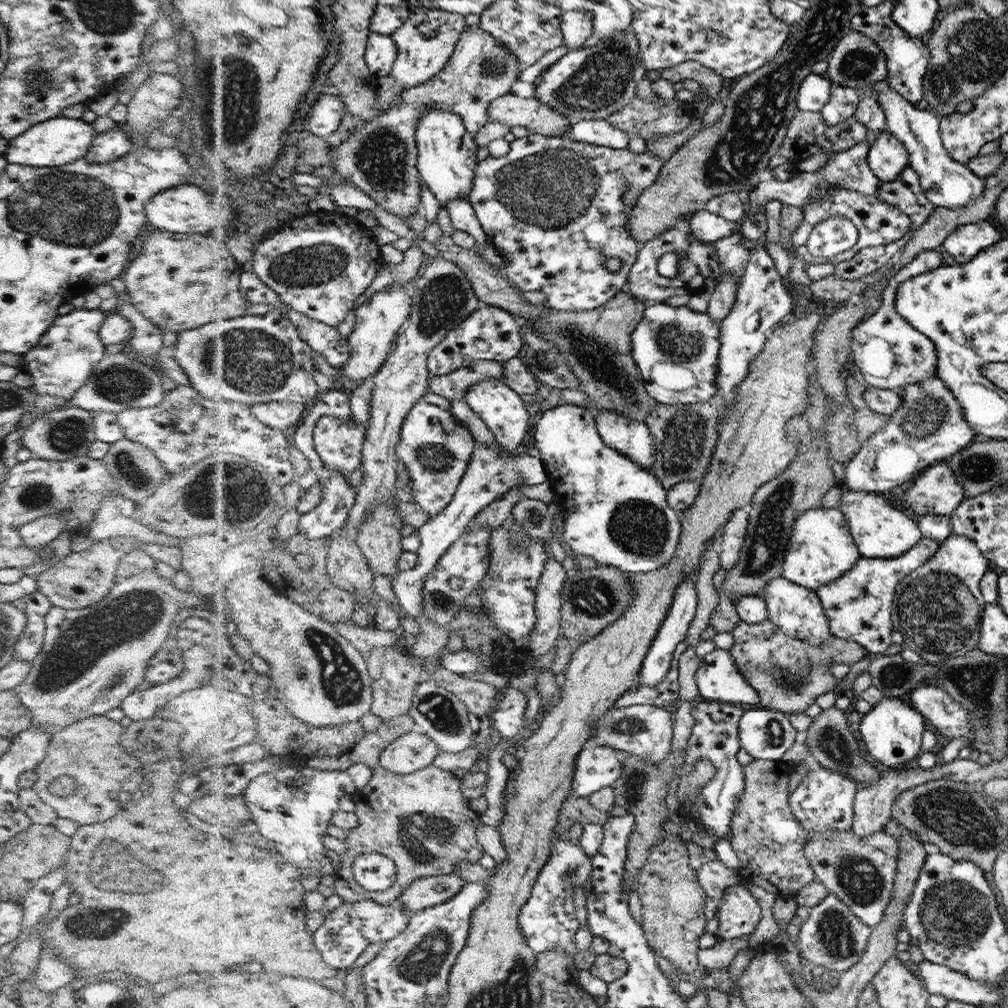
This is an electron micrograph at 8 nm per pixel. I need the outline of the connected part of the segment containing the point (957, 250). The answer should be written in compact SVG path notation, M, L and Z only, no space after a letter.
M985 219L961 225L946 238L942 250L946 251L958 264L970 262L978 253L997 244L1003 238L1001 230Z

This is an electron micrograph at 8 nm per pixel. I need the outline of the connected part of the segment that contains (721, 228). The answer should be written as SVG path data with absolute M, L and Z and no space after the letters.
M705 211L694 213L694 216L690 218L690 223L692 236L702 242L706 242L706 244L712 244L716 240L728 238L730 234L740 228L740 225L736 224L736 222Z

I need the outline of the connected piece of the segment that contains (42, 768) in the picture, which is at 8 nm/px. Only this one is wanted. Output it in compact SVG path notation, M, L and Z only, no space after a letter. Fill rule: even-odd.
M98 715L79 719L54 732L44 760L34 769L37 774L34 790L38 797L57 810L58 817L75 820L79 825L106 822L122 812L124 805L118 801L118 796L123 782L132 773L144 769L139 758L120 745L120 736L124 731L118 721ZM60 776L72 776L75 780L76 789L72 796L61 798L50 792L50 784Z

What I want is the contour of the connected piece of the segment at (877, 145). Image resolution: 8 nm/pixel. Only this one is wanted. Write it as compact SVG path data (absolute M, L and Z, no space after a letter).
M887 129L872 137L867 164L871 172L881 181L896 181L909 164L909 151L905 143Z

